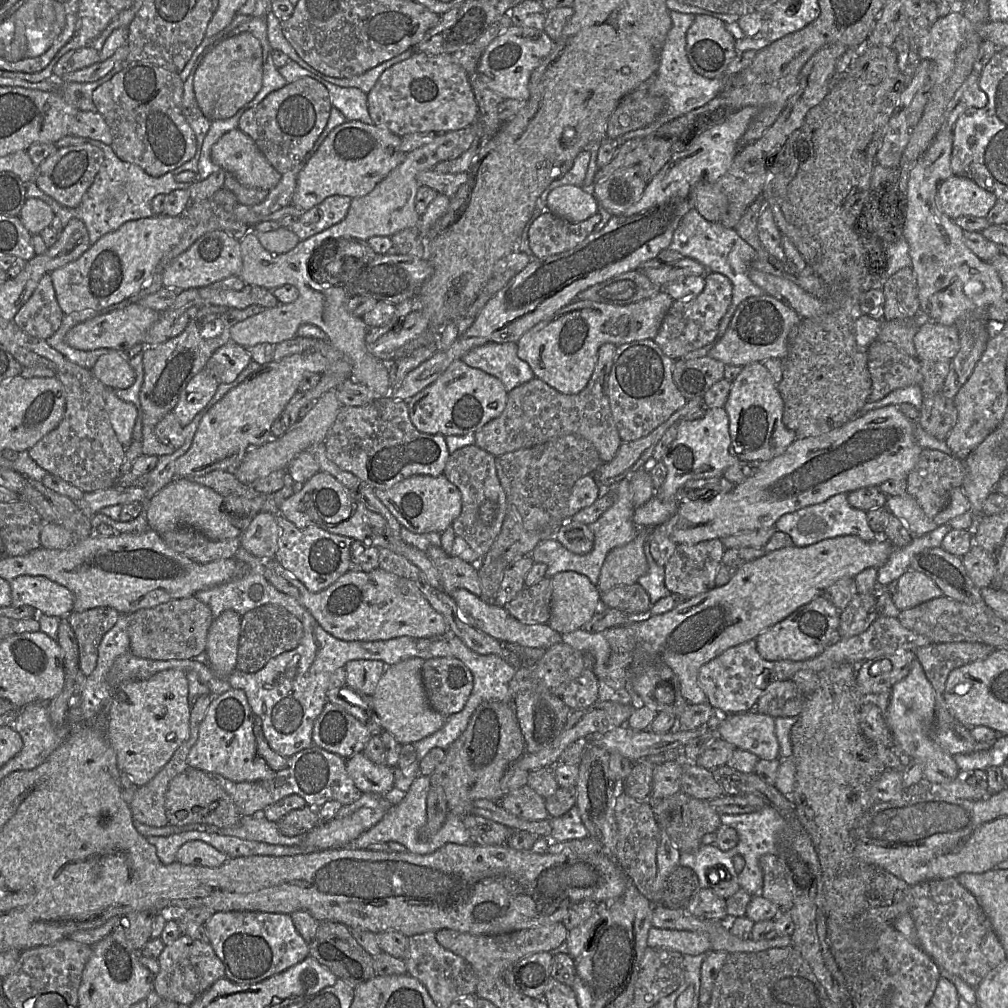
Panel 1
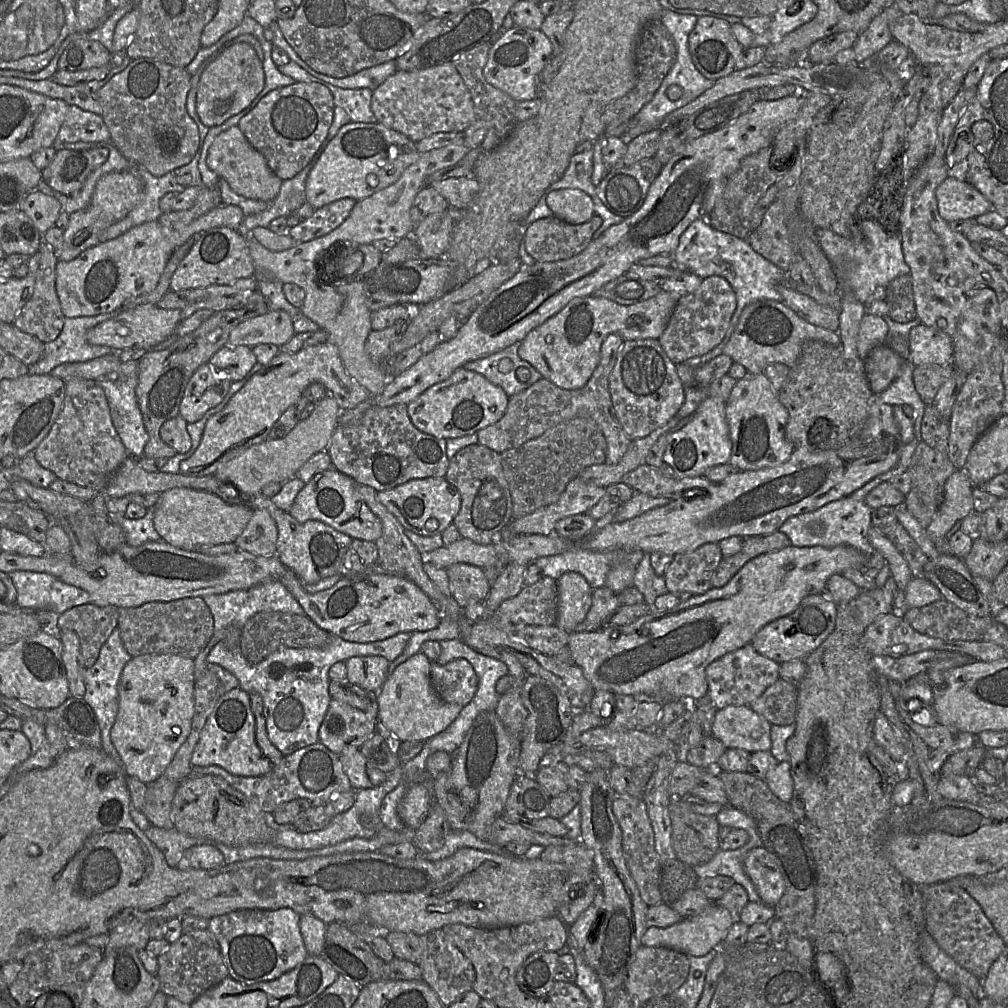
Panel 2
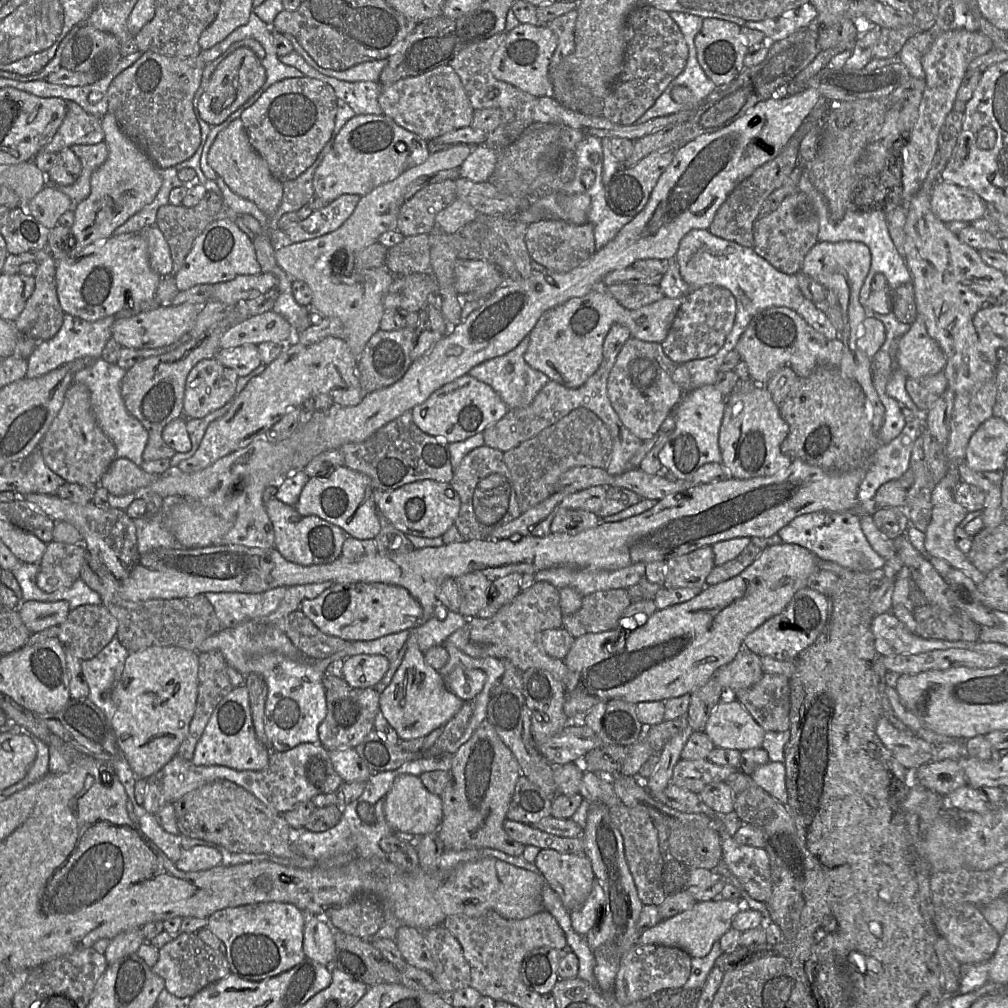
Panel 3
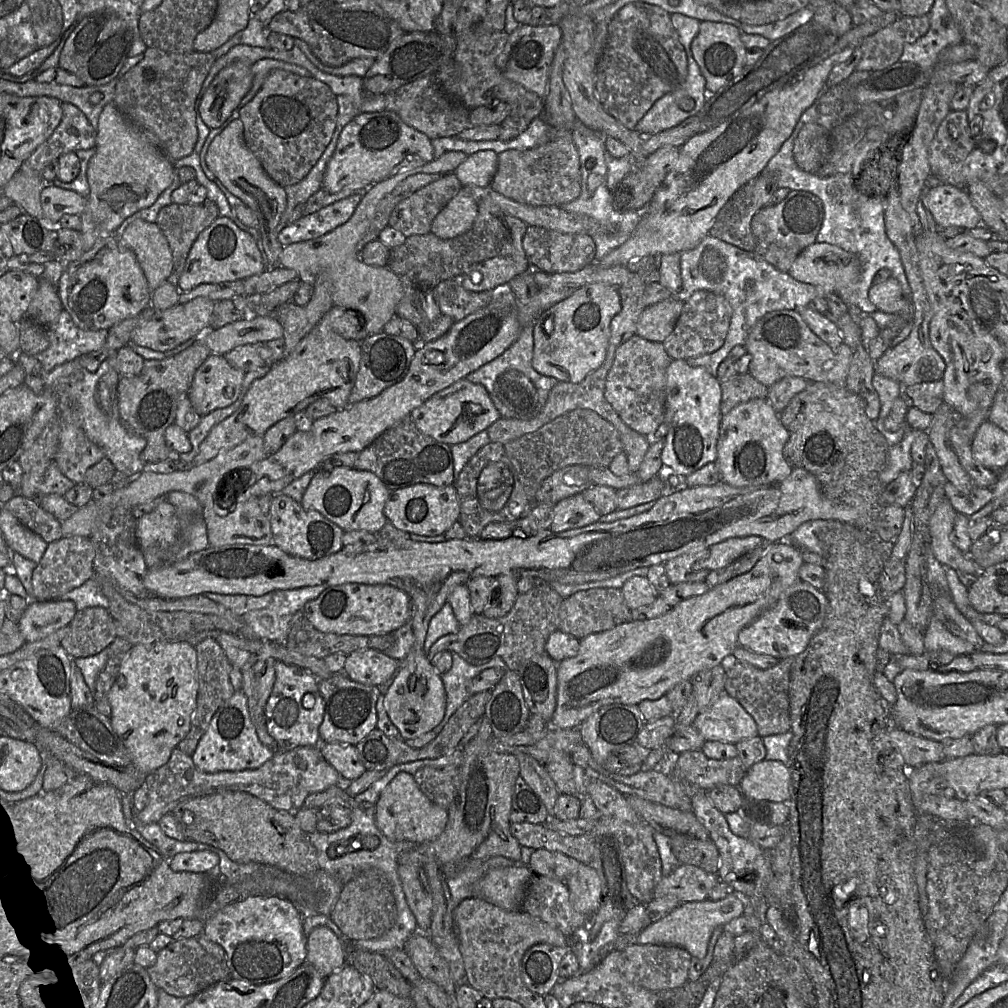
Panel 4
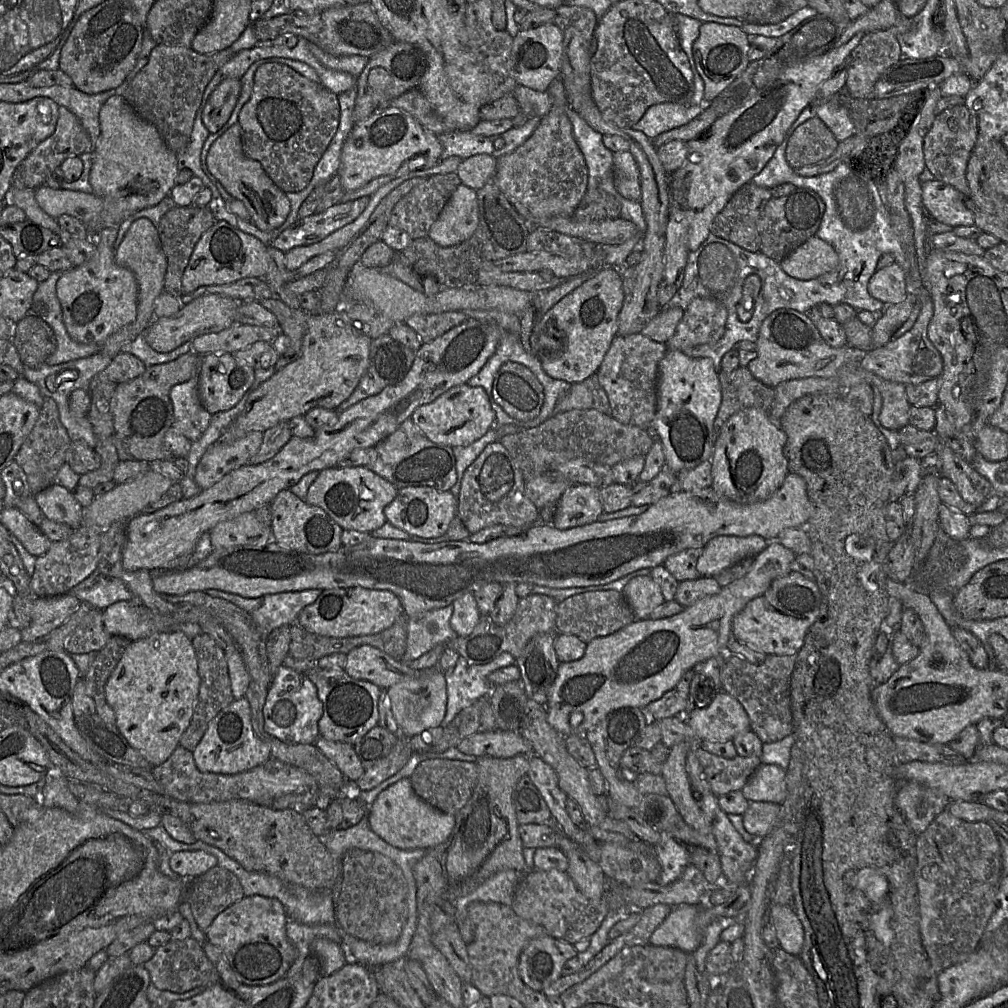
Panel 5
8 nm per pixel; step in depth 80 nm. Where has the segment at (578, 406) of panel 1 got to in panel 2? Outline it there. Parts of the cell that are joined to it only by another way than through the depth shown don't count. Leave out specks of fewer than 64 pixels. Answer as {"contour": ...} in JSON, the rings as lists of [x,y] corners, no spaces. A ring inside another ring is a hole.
{"contour":[[[609,334],[602,342],[600,362],[588,382],[579,389],[567,390],[541,378],[527,389],[509,397],[507,409],[500,420],[476,432],[478,444],[497,453],[516,448],[541,436],[548,429],[577,417],[593,419],[601,429],[607,442],[605,463],[614,465],[625,454],[631,439],[623,430],[613,407],[609,392],[609,375],[615,365],[624,340],[617,334]]]}

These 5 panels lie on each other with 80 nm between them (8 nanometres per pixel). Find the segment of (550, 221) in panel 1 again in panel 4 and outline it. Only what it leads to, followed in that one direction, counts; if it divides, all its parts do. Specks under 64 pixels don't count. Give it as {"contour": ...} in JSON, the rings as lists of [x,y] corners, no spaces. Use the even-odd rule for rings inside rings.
{"contour":[[[528,225],[523,237],[523,248],[530,269],[545,273],[564,273],[578,271],[595,261],[596,245],[586,233],[561,233],[540,226]]]}

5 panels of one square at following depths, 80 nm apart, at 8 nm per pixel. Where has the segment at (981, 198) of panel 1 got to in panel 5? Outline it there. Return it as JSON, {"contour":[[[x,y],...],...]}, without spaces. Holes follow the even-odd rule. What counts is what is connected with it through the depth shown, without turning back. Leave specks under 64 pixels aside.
{"contour":[[[939,180],[922,183],[922,203],[927,214],[953,228],[975,225],[975,215],[965,205],[966,196]]]}

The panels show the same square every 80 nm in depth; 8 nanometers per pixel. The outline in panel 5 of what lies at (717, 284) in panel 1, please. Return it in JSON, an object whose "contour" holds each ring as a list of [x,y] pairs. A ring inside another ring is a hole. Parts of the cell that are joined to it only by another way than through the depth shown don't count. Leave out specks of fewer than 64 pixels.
{"contour":[[[696,297],[683,311],[675,333],[665,342],[667,349],[683,350],[718,341],[724,334],[728,312],[714,300]]]}

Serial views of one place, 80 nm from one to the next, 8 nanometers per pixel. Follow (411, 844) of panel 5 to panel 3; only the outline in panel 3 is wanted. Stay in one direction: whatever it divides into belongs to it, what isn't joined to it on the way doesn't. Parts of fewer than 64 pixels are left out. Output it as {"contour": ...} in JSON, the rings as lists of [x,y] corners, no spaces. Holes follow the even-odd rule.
{"contour":[[[401,774],[394,780],[384,797],[384,815],[388,825],[395,831],[408,837],[420,837],[437,831],[441,824],[442,801],[429,792],[420,778],[411,774]]]}

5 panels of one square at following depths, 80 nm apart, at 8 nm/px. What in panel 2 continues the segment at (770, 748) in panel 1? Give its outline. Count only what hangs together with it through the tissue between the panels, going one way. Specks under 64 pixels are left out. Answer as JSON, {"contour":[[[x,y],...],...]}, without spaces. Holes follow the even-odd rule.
{"contour":[[[730,705],[716,711],[711,735],[727,749],[770,751],[771,725],[750,706]]]}

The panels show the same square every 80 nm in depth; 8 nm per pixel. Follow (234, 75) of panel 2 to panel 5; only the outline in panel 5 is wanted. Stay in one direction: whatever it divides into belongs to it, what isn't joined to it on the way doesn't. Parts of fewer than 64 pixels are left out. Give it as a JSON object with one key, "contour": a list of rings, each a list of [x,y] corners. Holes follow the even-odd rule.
{"contour":[[[227,78],[211,93],[202,112],[209,133],[216,133],[229,120],[241,92],[241,80]]]}

